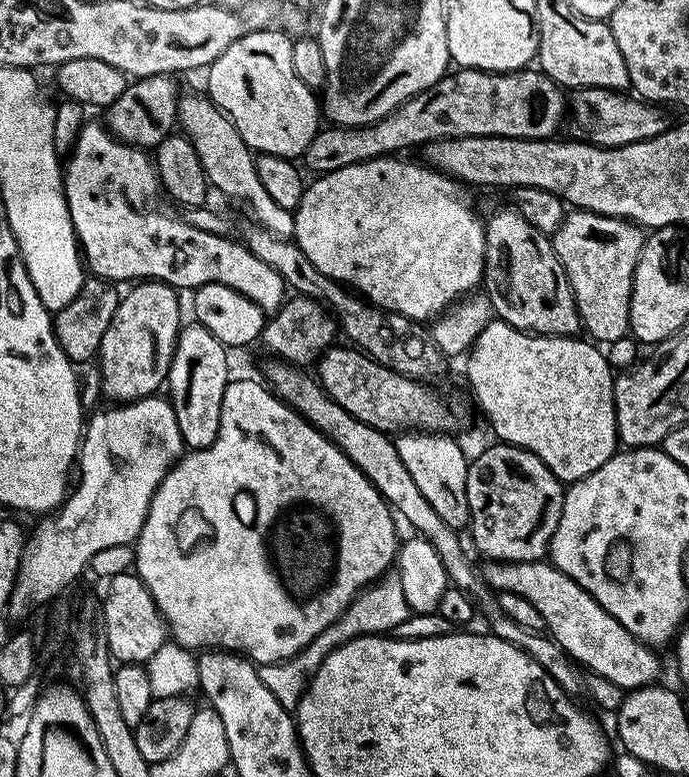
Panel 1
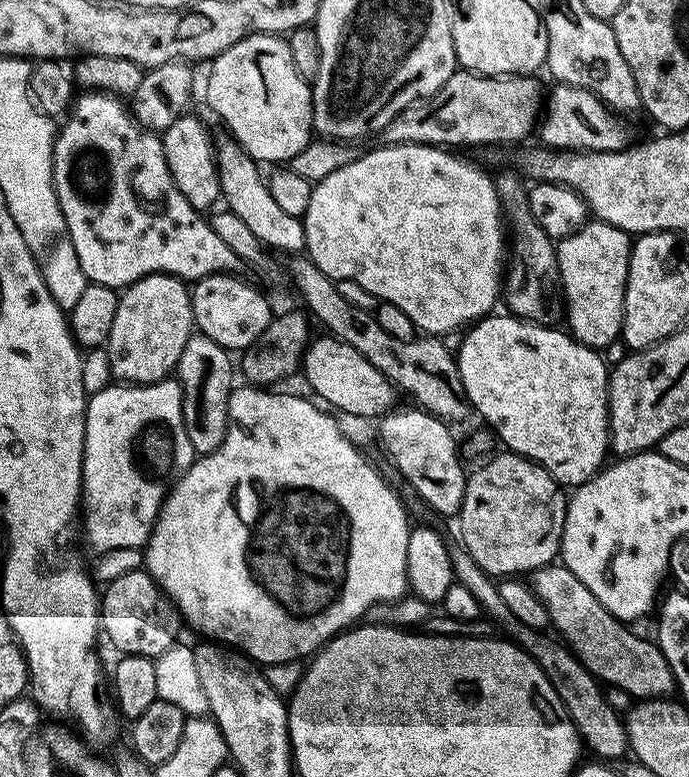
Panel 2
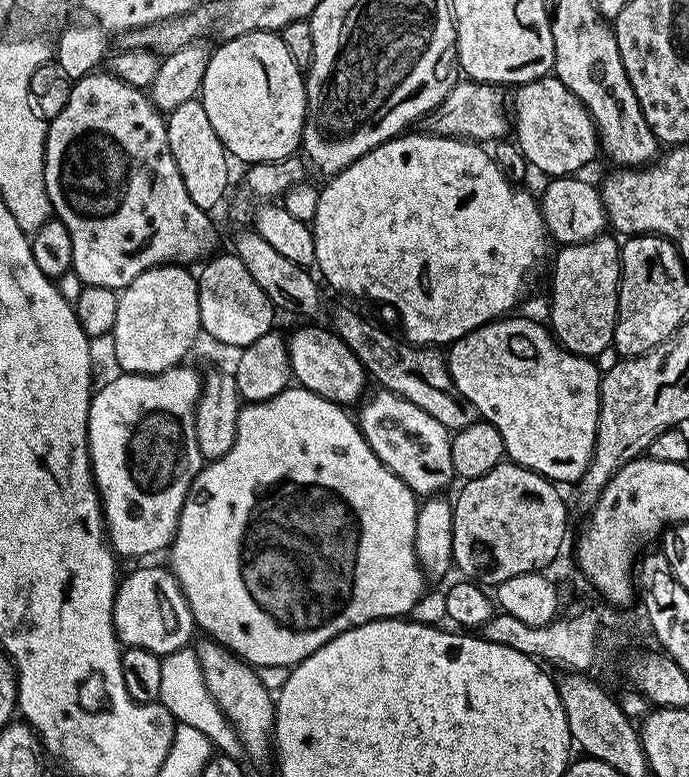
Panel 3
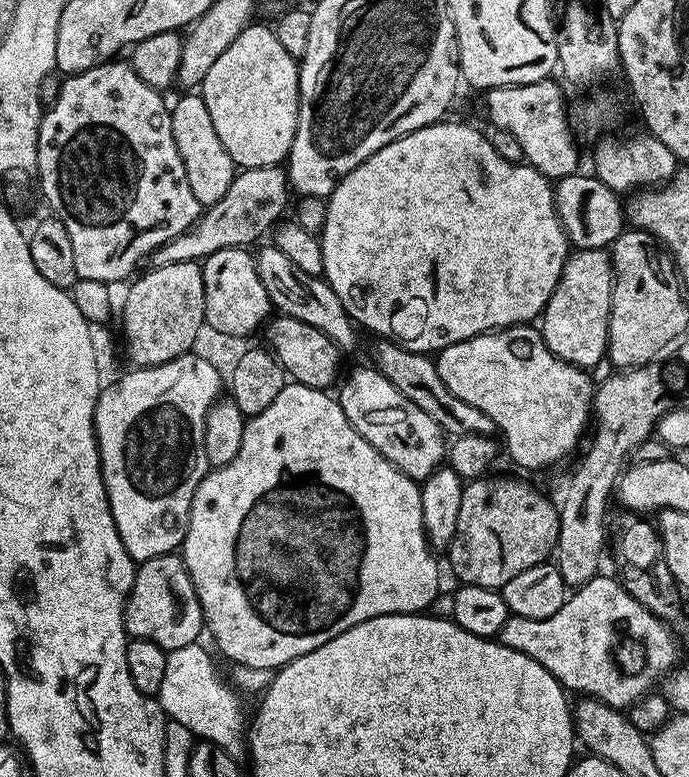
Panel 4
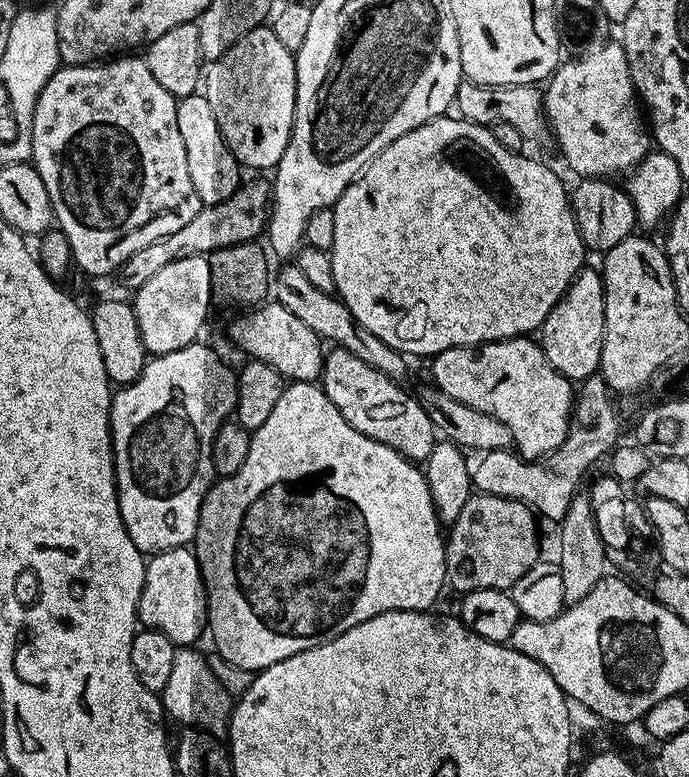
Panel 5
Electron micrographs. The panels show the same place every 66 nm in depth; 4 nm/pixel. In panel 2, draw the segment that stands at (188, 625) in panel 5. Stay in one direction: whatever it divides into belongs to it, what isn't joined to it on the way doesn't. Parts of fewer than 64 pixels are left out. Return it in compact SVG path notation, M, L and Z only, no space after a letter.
M140 570L140 572L124 572L121 576L114 577L109 582L108 589L103 589L100 597L100 627L103 635L105 637L108 635L109 642L117 648L117 653L155 658L166 650L170 650L172 645L181 639L182 617L180 611L172 603L172 599L160 589L156 579L147 570Z

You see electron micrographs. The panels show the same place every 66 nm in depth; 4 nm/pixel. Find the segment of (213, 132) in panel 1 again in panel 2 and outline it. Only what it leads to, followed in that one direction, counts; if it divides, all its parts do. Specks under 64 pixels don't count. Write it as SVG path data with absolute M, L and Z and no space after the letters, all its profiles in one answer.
M227 134L221 136L221 140L219 137L215 141L214 147L216 150L216 169L220 175L220 195L223 203L228 203L225 204L227 211L238 214L238 218L242 218L242 222L246 222L246 226L252 231L254 238L258 238L261 244L273 253L303 253L306 242L303 219L299 216L285 214L275 204L265 177L263 175L260 177L261 165L252 159L251 154L238 141Z

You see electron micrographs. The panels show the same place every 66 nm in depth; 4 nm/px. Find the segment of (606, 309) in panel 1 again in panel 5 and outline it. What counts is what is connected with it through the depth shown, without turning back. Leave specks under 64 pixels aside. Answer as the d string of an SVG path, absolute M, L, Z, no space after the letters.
M591 266L580 269L564 297L550 310L538 329L538 343L544 349L546 358L558 374L568 380L579 382L600 371L602 358L602 338L606 326L606 298L604 297L604 278Z

